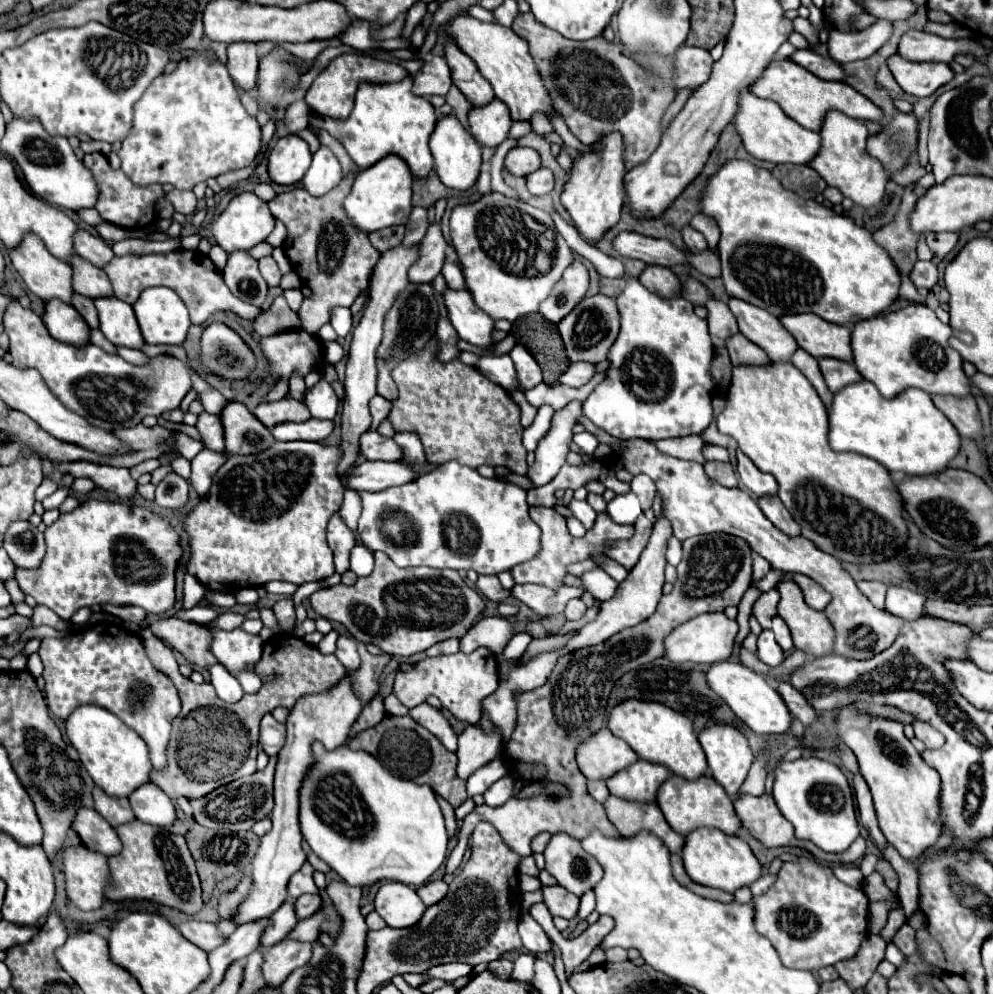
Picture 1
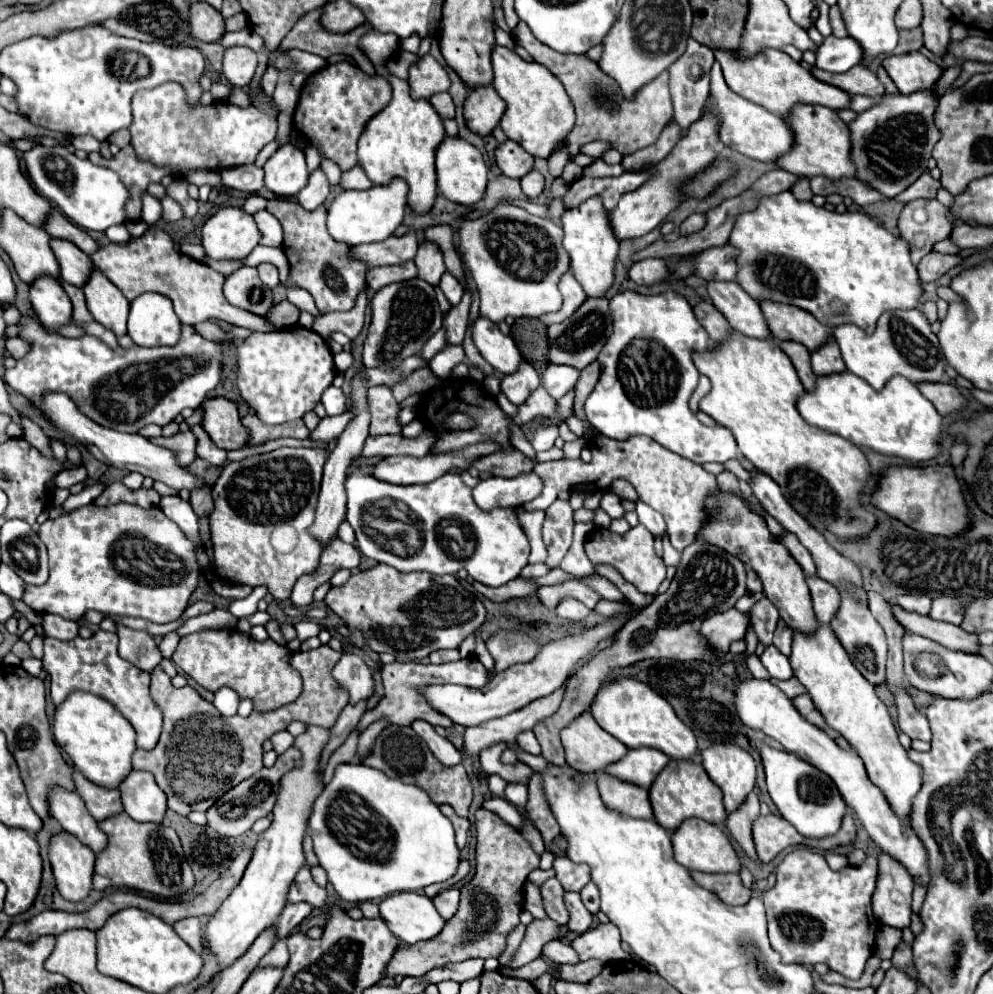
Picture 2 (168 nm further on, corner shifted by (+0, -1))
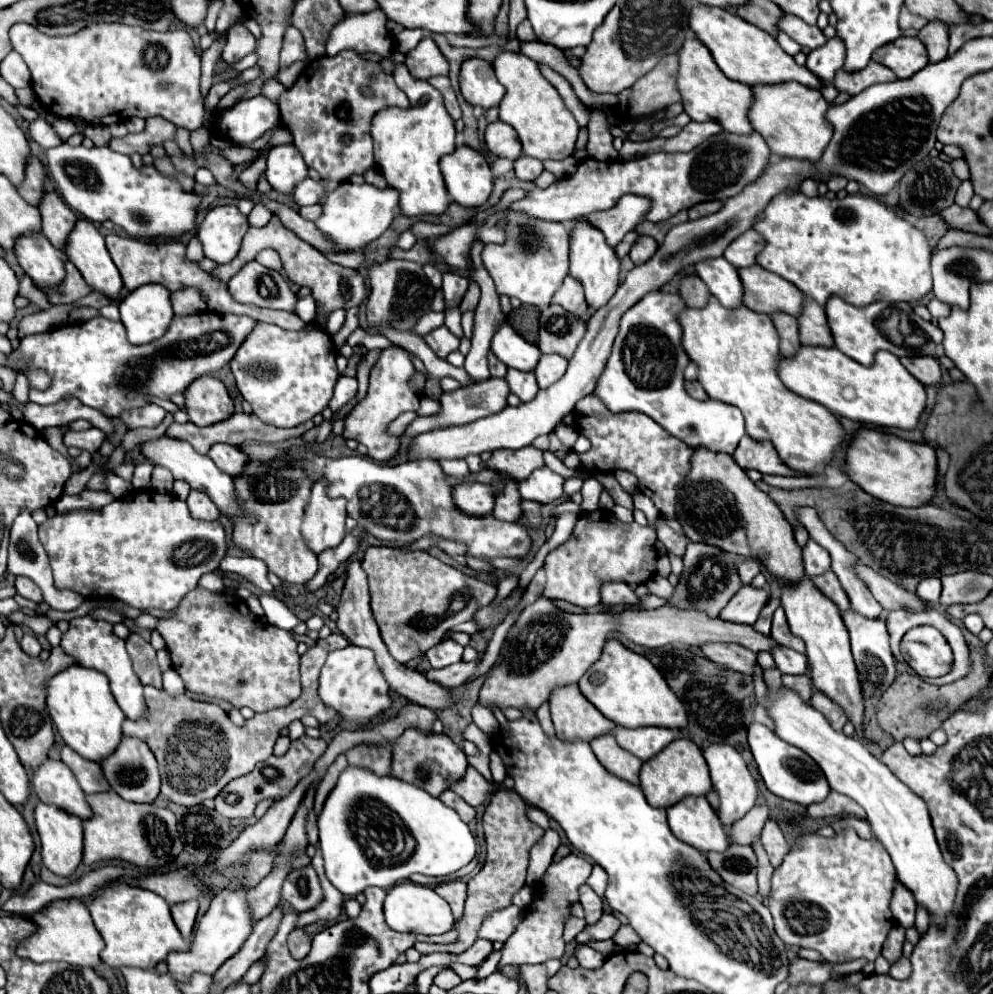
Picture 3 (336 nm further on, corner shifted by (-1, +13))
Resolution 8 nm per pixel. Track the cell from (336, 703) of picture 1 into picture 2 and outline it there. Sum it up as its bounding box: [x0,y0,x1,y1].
[204,725,328,967]

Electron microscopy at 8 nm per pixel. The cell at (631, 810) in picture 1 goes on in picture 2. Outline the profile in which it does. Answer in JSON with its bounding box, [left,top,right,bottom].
[596,771,654,819]

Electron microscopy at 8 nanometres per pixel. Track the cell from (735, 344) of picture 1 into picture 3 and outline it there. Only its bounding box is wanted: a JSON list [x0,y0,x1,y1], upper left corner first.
[679,275,711,309]

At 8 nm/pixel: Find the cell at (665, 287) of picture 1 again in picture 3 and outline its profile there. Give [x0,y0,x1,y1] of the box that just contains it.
[629,237,659,265]

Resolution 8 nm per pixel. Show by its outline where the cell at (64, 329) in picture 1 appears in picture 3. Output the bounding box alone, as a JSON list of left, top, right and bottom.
[15,233,67,293]

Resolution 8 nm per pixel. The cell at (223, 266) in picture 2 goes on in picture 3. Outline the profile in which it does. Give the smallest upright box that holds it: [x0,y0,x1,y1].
[187,237,205,261]

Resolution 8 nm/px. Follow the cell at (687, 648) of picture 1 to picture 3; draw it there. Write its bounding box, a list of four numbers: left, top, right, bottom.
[719,587,769,625]

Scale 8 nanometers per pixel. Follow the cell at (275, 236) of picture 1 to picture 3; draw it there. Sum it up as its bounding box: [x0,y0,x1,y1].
[249,203,273,227]

